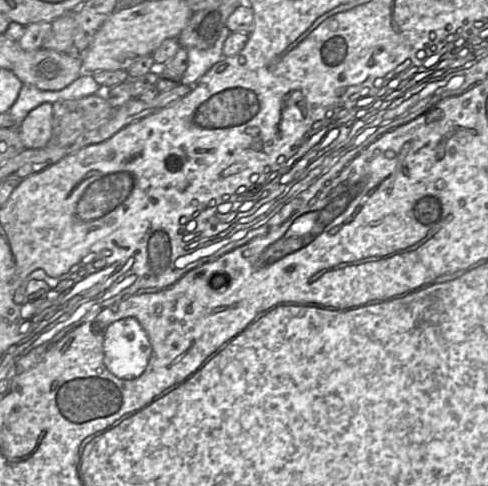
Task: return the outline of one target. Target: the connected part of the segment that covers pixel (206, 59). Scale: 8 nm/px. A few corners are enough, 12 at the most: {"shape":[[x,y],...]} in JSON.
{"shape":[[225,26],[207,49],[190,48],[181,84],[193,86],[223,58]]}

